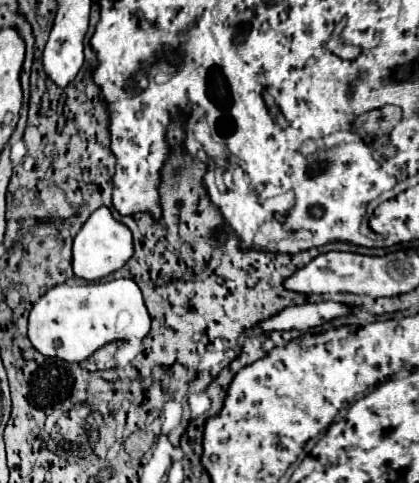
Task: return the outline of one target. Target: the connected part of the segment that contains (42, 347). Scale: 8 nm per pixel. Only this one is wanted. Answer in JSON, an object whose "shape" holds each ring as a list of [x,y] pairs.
{"shape":[[[129,278],[110,282],[93,282],[93,284],[83,284],[83,286],[59,284],[55,288],[51,288],[47,294],[43,294],[41,300],[29,312],[29,340],[31,340],[31,344],[41,354],[51,356],[51,358],[61,358],[65,362],[83,362],[95,350],[99,350],[105,344],[111,344],[115,340],[129,340],[131,337],[142,340],[147,336],[150,328],[151,316],[143,304],[141,290]]]}

